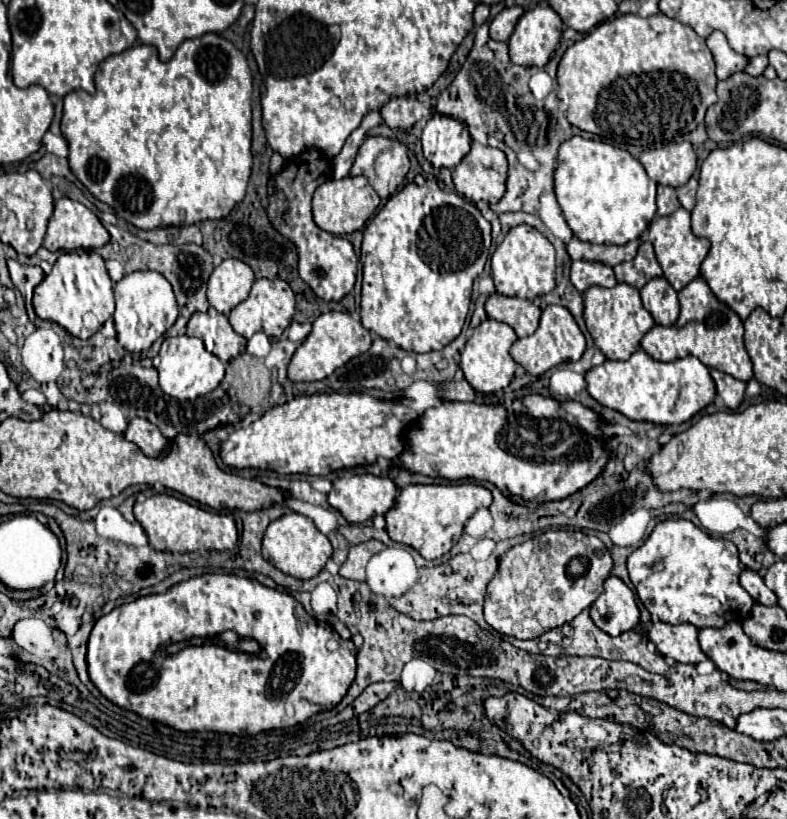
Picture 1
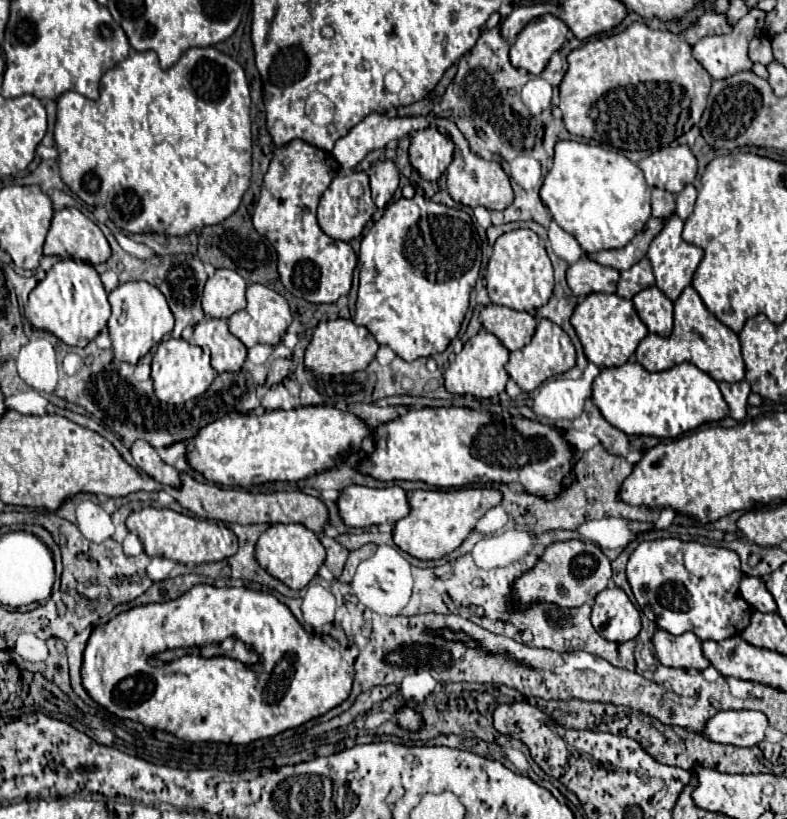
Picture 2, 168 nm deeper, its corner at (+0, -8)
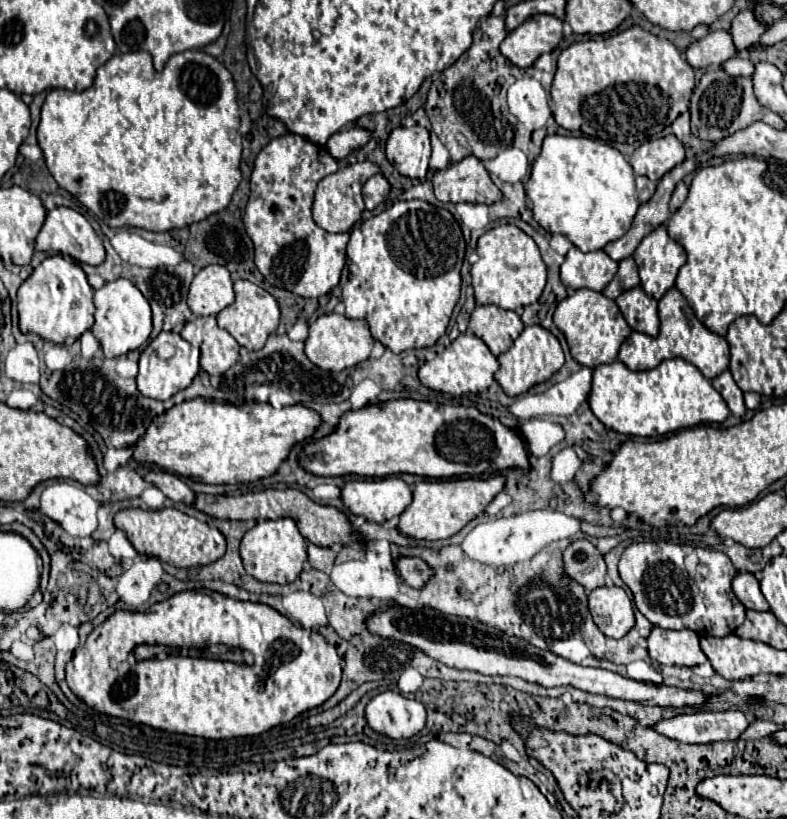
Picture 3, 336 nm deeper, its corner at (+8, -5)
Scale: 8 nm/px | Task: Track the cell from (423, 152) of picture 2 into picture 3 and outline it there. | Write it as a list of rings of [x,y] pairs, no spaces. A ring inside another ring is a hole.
[[[419,124],[395,128],[385,142],[385,156],[401,176],[423,180],[431,156],[429,132]]]

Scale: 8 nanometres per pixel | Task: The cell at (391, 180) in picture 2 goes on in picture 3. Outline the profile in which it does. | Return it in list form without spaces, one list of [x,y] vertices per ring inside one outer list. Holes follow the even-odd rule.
[[[375,174],[371,176],[365,184],[363,184],[363,200],[367,210],[373,210],[375,206],[379,206],[387,194],[391,190],[391,184],[387,182],[387,178],[383,174]]]

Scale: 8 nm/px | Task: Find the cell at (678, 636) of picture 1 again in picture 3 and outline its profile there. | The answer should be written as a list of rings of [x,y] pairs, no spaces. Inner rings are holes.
[[[655,626],[647,638],[649,656],[659,664],[697,666],[707,660],[693,630],[663,630]]]

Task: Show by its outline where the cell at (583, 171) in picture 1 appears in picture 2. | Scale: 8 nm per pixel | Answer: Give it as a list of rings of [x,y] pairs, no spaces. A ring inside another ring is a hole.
[[[577,141],[555,145],[555,161],[543,181],[541,201],[549,207],[557,225],[571,233],[585,253],[625,247],[651,217],[651,189],[641,169],[623,153]]]

